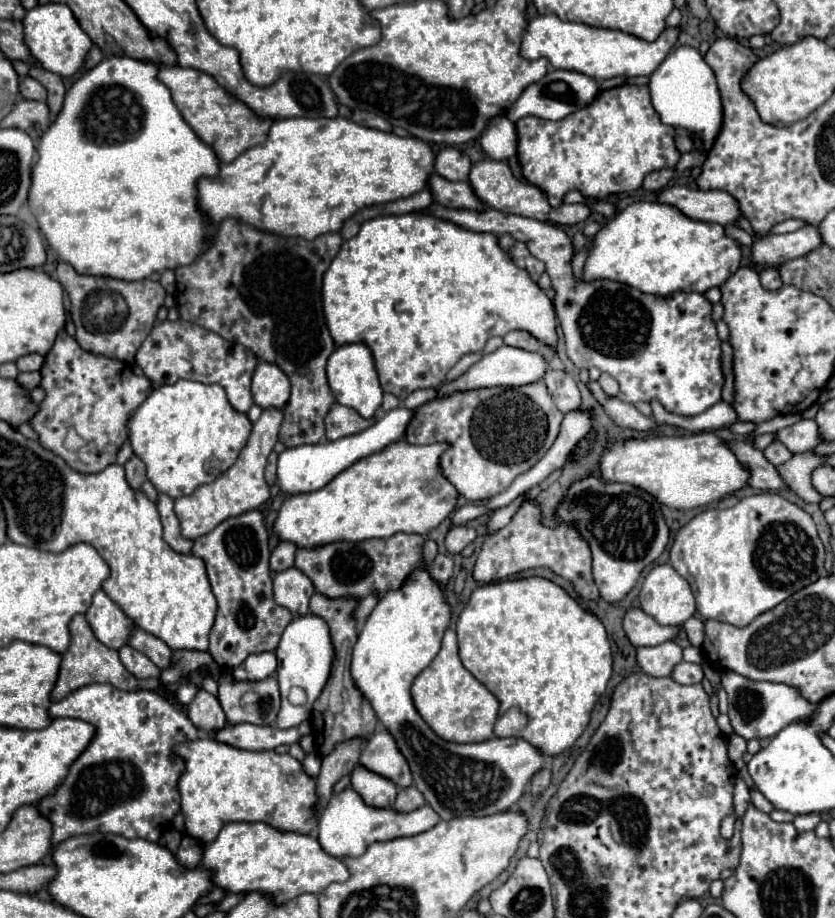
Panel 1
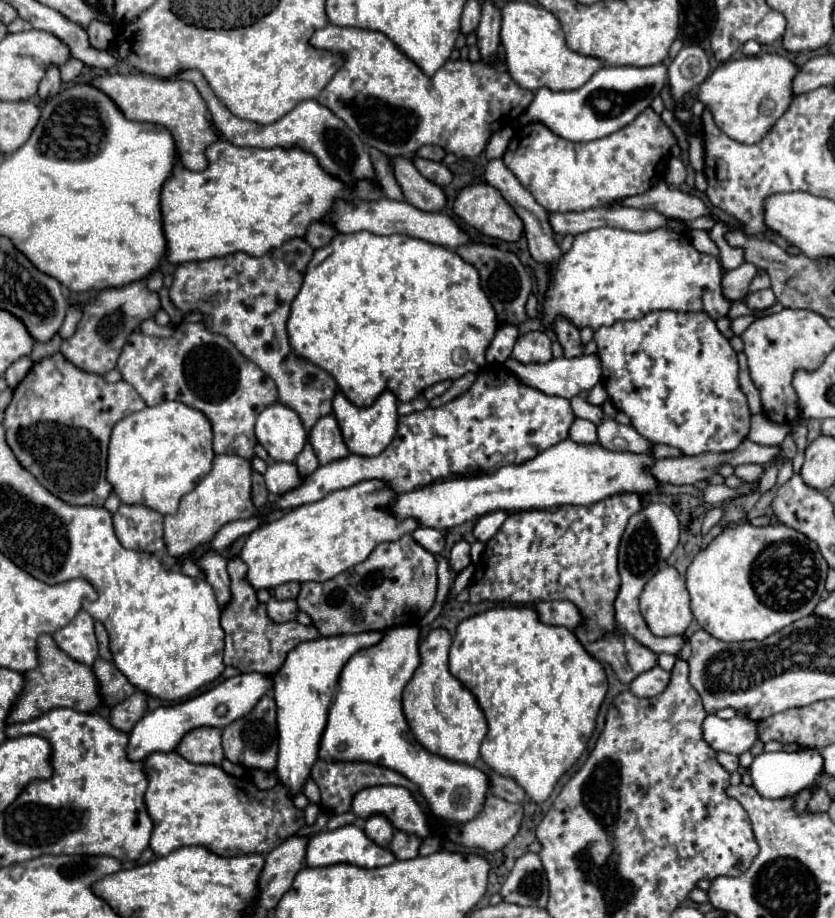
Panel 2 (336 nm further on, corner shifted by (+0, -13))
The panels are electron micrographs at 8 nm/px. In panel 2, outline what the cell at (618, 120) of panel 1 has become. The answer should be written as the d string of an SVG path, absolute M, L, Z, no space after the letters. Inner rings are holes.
M647 107L633 123L589 143L565 141L543 123L529 123L511 139L503 163L549 213L587 211L593 207L605 207L627 195L645 193L661 183L665 179L669 149L675 143L675 133L651 107Z

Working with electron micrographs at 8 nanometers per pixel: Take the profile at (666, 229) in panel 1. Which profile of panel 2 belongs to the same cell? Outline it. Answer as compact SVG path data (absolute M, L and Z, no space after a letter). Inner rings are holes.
M599 227L577 235L573 247L559 259L547 289L545 323L551 325L557 315L563 315L579 329L585 325L589 325L591 329L599 329L619 319L639 319L645 313L659 309L705 311L713 319L719 319L725 317L731 307L731 301L725 299L721 291L721 279L723 269L717 257L699 253L685 237L685 233L675 233L669 229L635 233L617 227Z

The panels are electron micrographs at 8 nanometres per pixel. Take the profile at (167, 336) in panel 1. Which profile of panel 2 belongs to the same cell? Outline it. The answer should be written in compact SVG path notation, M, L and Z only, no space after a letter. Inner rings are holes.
M183 323L167 339L149 337L141 331L131 333L117 361L117 369L123 381L131 383L147 405L173 399L203 411L213 425L215 453L251 459L257 443L253 431L255 419L267 405L277 401L273 379L243 357L229 339L209 333L201 323Z

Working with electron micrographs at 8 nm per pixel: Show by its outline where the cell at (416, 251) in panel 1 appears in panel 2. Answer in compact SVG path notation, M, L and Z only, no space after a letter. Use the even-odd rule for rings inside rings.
M357 231L351 235L339 233L327 247L321 247L315 251L315 255L307 267L303 287L301 287L299 295L295 297L295 301L291 303L291 317L287 321L289 341L291 341L291 347L295 349L295 353L299 357L313 361L315 365L321 365L325 371L329 371L335 377L339 389L357 407L371 405L383 389L393 391L399 401L407 403L407 401L413 401L415 397L419 397L427 387L431 387L439 381L445 381L445 379L453 381L453 379L463 377L469 371L479 371L485 365L485 351L487 351L489 343L493 341L497 329L499 329L497 313L493 311L493 305L489 303L485 291L481 291L477 269L471 263L465 263L455 251L441 247L441 245L433 245L433 243L427 243L427 241L421 241L415 237L407 237L407 235L381 237L381 235L375 235L369 231Z

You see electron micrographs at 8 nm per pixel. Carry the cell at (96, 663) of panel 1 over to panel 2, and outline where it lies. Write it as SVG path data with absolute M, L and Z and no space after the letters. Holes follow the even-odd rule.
M51 635L39 637L39 667L27 671L25 679L27 679L25 691L15 701L15 707L7 717L9 723L23 723L29 719L37 719L39 715L55 707L71 707L75 711L87 711L87 713L103 707L101 691L97 691L97 679L93 679L93 669L63 653Z

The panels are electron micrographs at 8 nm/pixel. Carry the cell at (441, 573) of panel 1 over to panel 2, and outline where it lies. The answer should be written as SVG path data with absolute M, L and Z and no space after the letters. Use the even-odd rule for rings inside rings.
M433 629L419 645L421 665L413 679L403 689L403 713L415 739L435 755L451 761L475 765L479 759L481 741L487 735L485 715L473 693L451 675L447 655L451 649L451 635L447 629Z

